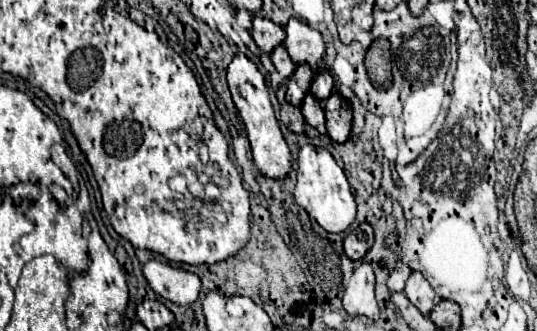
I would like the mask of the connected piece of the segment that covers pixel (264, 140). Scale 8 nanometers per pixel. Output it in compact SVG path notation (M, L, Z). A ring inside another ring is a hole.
M236 54L230 64L228 64L228 88L232 92L232 100L234 106L244 122L250 146L252 146L252 158L256 168L270 178L284 178L290 172L290 150L284 142L284 136L280 132L278 120L274 116L270 98L268 98L268 90L266 90L266 82L264 76L258 72L256 64L250 62L244 54Z

